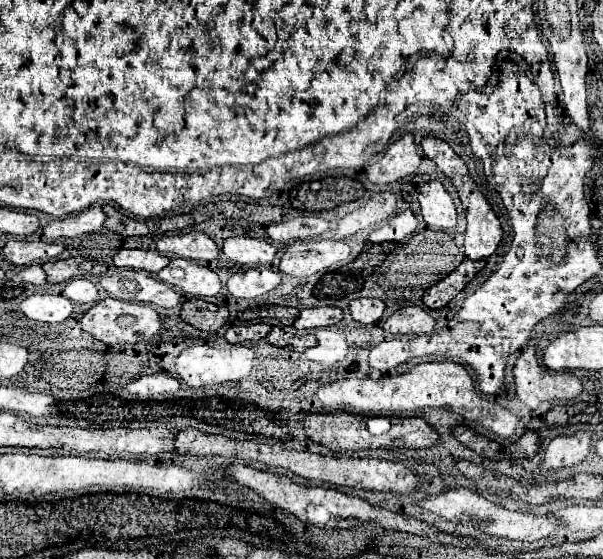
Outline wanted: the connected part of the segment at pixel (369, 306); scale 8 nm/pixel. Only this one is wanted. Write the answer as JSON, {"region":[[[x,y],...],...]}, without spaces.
{"region":[[[354,299],[350,313],[358,323],[376,323],[384,313],[384,303],[380,299]]]}

